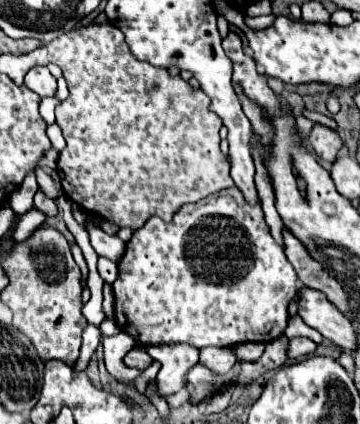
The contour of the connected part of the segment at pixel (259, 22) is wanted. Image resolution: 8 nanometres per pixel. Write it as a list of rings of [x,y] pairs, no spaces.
[[[270,15],[270,17],[244,17],[244,19],[250,29],[266,29],[274,23],[274,15]]]

